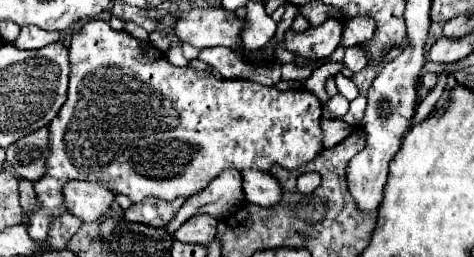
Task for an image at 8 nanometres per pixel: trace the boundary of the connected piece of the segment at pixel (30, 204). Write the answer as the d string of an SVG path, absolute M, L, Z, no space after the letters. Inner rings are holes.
M22 179L20 182L28 182L28 183L20 183L19 184L19 195L20 195L20 204L23 208L25 214L27 215L27 219L23 222L25 228L29 224L29 217L33 211L37 210L37 200L36 194L34 191L33 183L29 183L31 181Z

